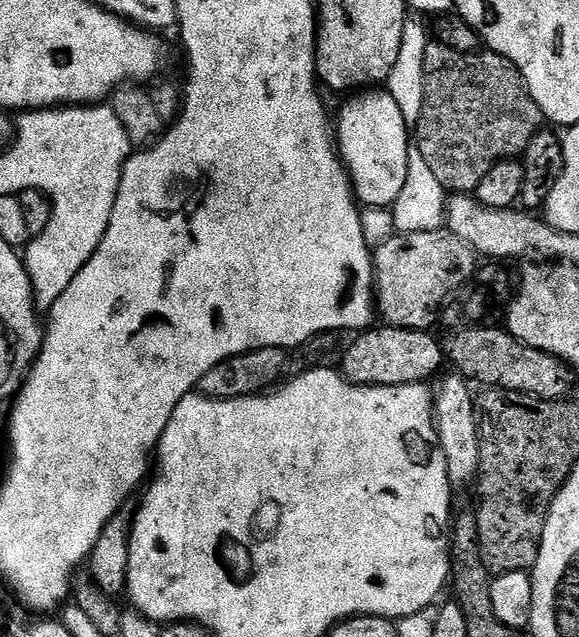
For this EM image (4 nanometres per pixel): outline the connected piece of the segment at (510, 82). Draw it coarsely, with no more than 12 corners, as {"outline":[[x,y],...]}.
{"outline":[[426,47],[414,126],[449,194],[475,194],[544,124],[510,59]]}

